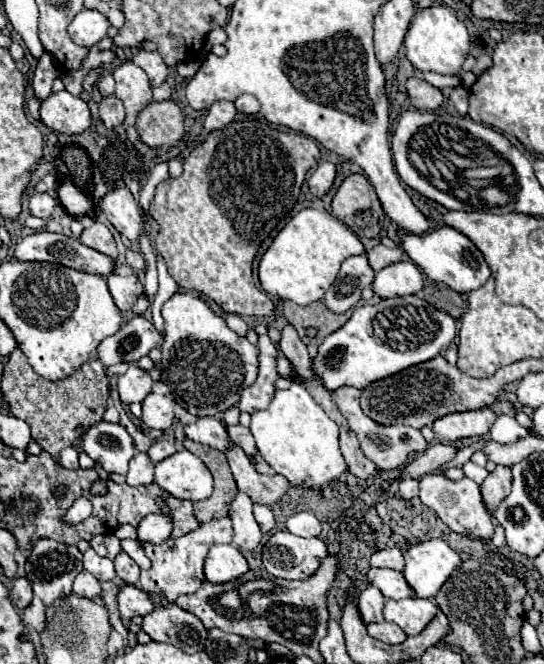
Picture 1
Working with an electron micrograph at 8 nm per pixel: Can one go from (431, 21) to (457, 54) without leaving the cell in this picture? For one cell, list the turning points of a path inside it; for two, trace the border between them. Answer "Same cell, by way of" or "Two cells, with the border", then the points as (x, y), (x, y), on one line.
Same cell, by way of (440, 40)

